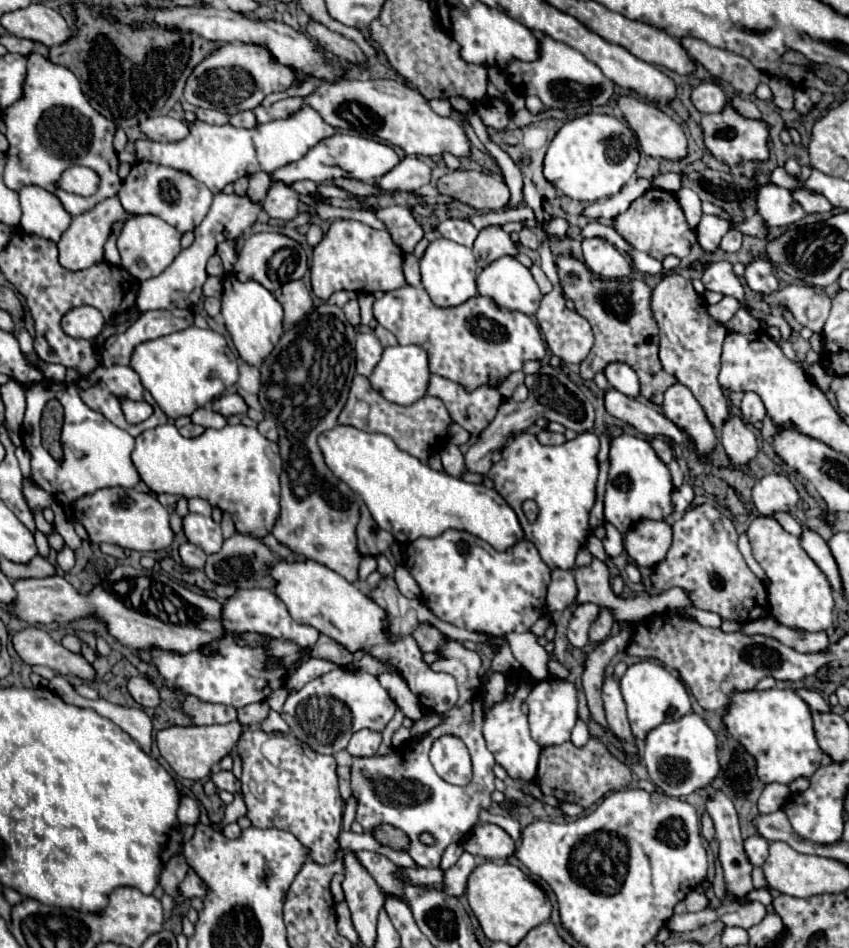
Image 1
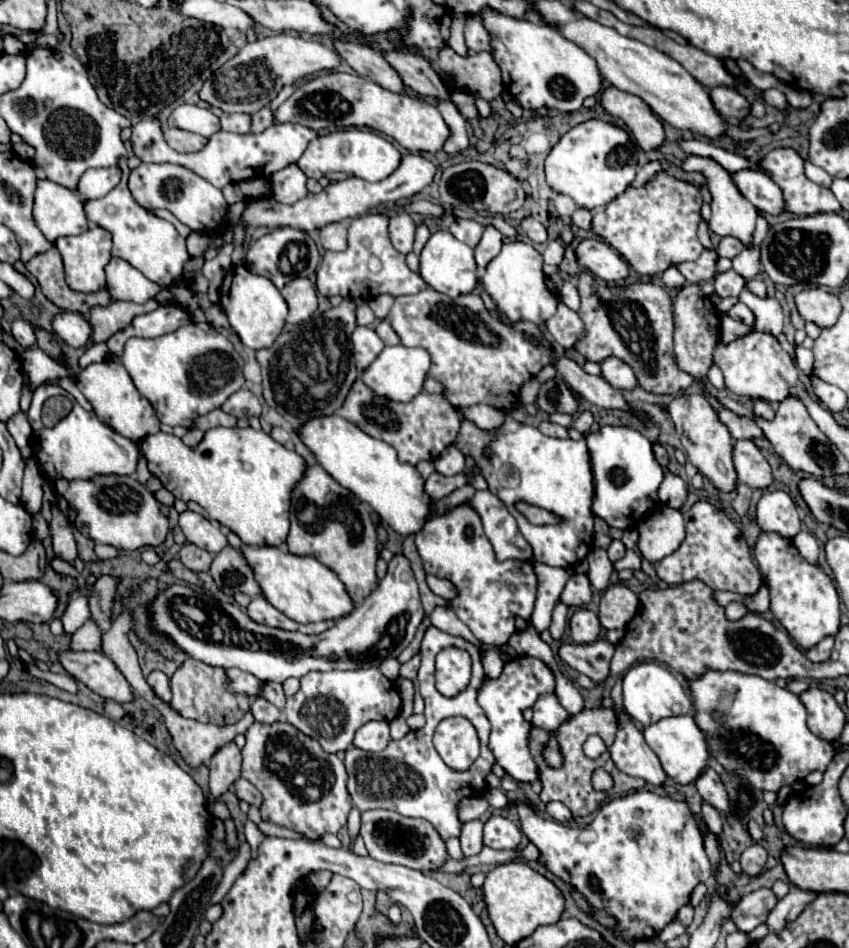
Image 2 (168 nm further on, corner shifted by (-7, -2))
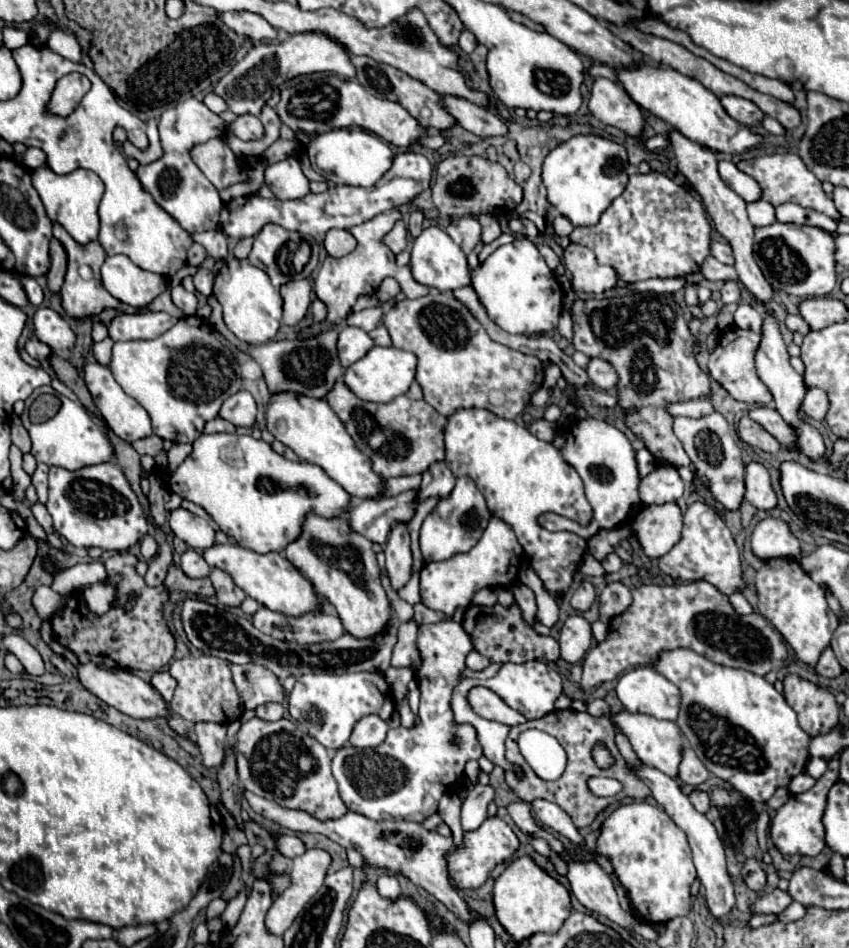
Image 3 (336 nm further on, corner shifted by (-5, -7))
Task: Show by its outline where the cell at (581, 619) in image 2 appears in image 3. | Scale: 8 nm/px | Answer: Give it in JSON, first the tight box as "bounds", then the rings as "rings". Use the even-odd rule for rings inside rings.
{"bounds":[559,615,593,663],"rings":[[[571,615],[561,629],[559,645],[561,645],[561,659],[569,663],[579,663],[593,645],[591,623],[581,615]]]}

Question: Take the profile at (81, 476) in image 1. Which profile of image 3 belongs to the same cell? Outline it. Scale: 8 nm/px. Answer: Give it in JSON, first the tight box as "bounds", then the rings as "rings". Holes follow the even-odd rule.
{"bounds":[21,393,115,471],"rings":[[[59,393],[57,397],[61,399],[61,409],[59,409],[59,415],[55,415],[55,419],[49,419],[47,423],[39,423],[39,425],[33,425],[29,419],[21,419],[33,441],[31,455],[49,467],[55,465],[67,471],[77,471],[81,467],[91,467],[91,465],[111,461],[115,455],[115,449],[111,441],[101,433],[101,429],[91,421],[87,411],[79,403],[73,403],[71,399]]]}

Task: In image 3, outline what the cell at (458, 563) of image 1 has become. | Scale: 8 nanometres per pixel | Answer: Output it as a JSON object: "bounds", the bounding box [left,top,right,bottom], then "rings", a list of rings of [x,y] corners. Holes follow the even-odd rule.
{"bounds":[419,477,489,563],"rings":[[[459,477],[451,495],[441,499],[439,505],[425,517],[425,521],[421,525],[419,541],[421,541],[423,559],[427,563],[433,563],[433,561],[445,561],[445,559],[451,559],[453,555],[471,551],[477,545],[481,533],[485,531],[487,521],[489,521],[487,503],[485,503],[483,495],[479,493],[479,489],[475,487],[473,479]]]}

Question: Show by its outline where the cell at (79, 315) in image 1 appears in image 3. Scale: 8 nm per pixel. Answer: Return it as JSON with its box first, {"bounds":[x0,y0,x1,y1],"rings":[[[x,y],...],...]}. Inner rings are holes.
{"bounds":[35,307,77,351],"rings":[[[39,307],[35,317],[35,335],[39,341],[47,343],[53,351],[71,351],[77,343],[77,337],[67,319],[63,319],[57,311]]]}

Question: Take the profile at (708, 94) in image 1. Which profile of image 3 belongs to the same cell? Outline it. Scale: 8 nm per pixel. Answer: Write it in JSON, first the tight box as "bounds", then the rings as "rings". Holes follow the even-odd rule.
{"bounds":[721,95,763,127],"rings":[[[725,95],[725,97],[721,97],[721,105],[737,123],[743,123],[747,127],[759,125],[761,119],[763,119],[763,111],[755,103],[747,101],[743,97]]]}

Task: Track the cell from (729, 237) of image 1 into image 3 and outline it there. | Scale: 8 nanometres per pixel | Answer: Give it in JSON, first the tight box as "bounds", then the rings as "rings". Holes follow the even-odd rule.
{"bounds":[711,243,733,265],"rings":[[[713,243],[713,245],[711,245],[711,255],[713,255],[715,259],[719,259],[721,263],[733,265],[733,251],[731,251],[729,243]]]}

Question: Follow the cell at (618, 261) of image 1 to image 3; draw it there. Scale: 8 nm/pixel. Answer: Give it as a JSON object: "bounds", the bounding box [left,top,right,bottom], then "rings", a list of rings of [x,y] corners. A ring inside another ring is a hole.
{"bounds":[563,243,617,293],"rings":[[[571,243],[563,255],[565,267],[571,271],[573,289],[585,293],[603,293],[617,285],[617,273],[609,265],[601,265],[589,247]]]}

